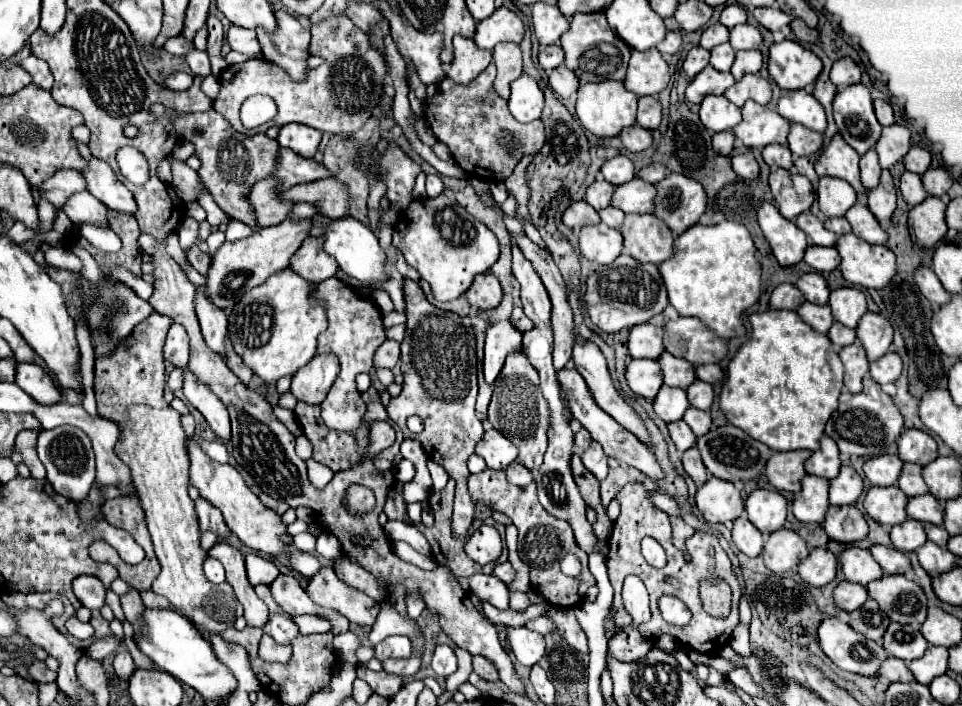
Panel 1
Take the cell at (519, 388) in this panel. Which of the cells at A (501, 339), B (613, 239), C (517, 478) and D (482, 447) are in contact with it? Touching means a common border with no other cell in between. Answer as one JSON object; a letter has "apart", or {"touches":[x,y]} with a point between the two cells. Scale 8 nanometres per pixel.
{"A":{"touches":[504,363]},"B":"apart","C":{"touches":[526,468]},"D":{"touches":[509,441]}}

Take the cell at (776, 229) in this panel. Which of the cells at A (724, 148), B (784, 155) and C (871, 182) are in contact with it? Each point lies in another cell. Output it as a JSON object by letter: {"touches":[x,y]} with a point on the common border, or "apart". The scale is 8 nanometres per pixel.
{"A":"apart","B":"apart","C":"apart"}

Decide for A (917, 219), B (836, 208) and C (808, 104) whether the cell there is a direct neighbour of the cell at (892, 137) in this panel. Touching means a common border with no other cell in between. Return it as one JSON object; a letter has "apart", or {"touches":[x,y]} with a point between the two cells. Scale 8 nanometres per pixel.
{"A":"apart","B":"apart","C":"apart"}

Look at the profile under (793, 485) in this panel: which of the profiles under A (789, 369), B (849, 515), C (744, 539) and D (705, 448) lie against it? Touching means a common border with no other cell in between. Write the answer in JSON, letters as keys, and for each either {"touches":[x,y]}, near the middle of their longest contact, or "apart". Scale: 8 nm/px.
{"A":{"touches":[792,449]},"B":"apart","C":"apart","D":{"touches":[766,463]}}

